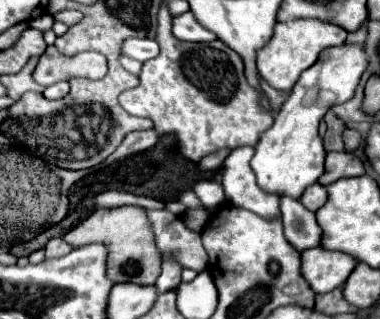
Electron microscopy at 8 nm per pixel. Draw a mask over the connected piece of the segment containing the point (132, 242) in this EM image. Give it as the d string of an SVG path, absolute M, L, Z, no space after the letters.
M119 206L119 208L97 208L87 220L79 226L71 228L65 236L73 248L101 242L109 248L107 256L107 270L113 282L135 282L135 284L153 284L161 274L161 260L163 254L155 246L155 236L151 222L147 218L147 210L139 206Z

